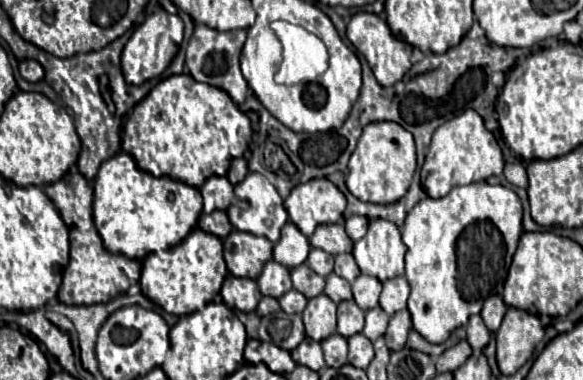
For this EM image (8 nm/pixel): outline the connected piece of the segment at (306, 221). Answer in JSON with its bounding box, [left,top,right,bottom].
[284,179,346,237]

